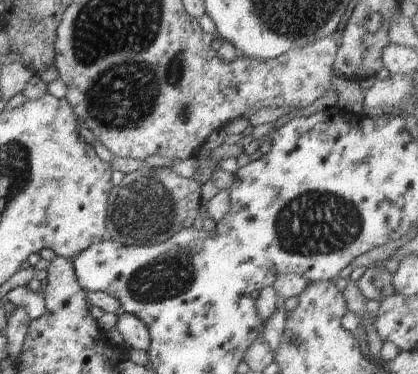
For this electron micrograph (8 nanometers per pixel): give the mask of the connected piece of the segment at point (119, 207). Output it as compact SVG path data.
M139 168L122 179L119 185L113 186L108 196L107 238L122 245L150 246L168 241L174 233L192 227L196 218L201 217L202 183L193 178L184 178L170 168Z

